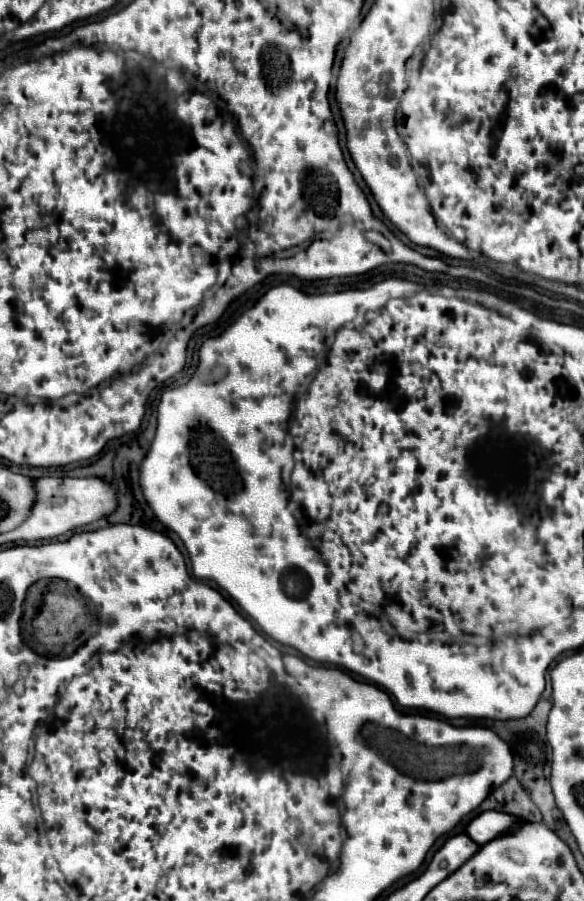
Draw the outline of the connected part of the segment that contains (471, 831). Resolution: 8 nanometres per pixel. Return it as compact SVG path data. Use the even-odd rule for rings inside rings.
M494 810L492 812L482 812L466 824L464 832L468 834L468 838L472 842L482 846L482 844L494 840L498 834L502 834L502 830L510 830L510 826L518 820L520 818L516 818L512 814L504 814L504 812L494 812Z

